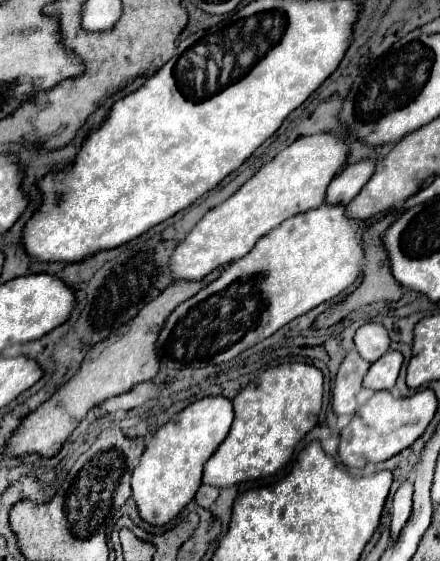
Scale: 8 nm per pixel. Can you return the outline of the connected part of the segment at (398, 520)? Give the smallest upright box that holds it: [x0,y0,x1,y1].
[390,481,414,541]

